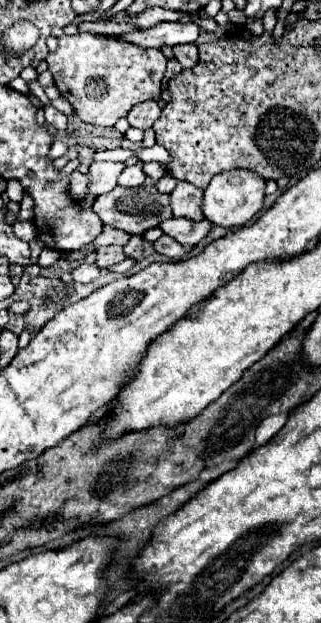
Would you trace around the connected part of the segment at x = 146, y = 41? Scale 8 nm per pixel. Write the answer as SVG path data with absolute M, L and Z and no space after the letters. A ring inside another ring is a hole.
M159 22L151 28L137 28L133 32L119 34L119 36L103 34L103 38L111 38L111 40L117 40L117 42L127 42L127 44L137 44L139 48L163 48L163 46L195 42L199 30L201 28L197 24L191 24L191 22L189 24Z

